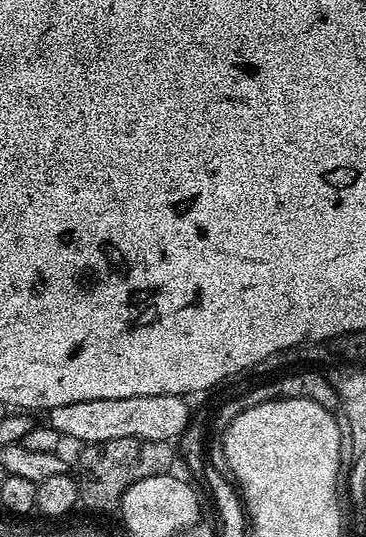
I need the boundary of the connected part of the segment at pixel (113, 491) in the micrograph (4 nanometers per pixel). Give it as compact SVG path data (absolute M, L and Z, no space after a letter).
M125 437L99 443L87 443L78 458L79 501L96 512L114 511L121 505L124 492L138 480L147 476L164 475L173 471L176 464L176 448L171 442L140 440Z

